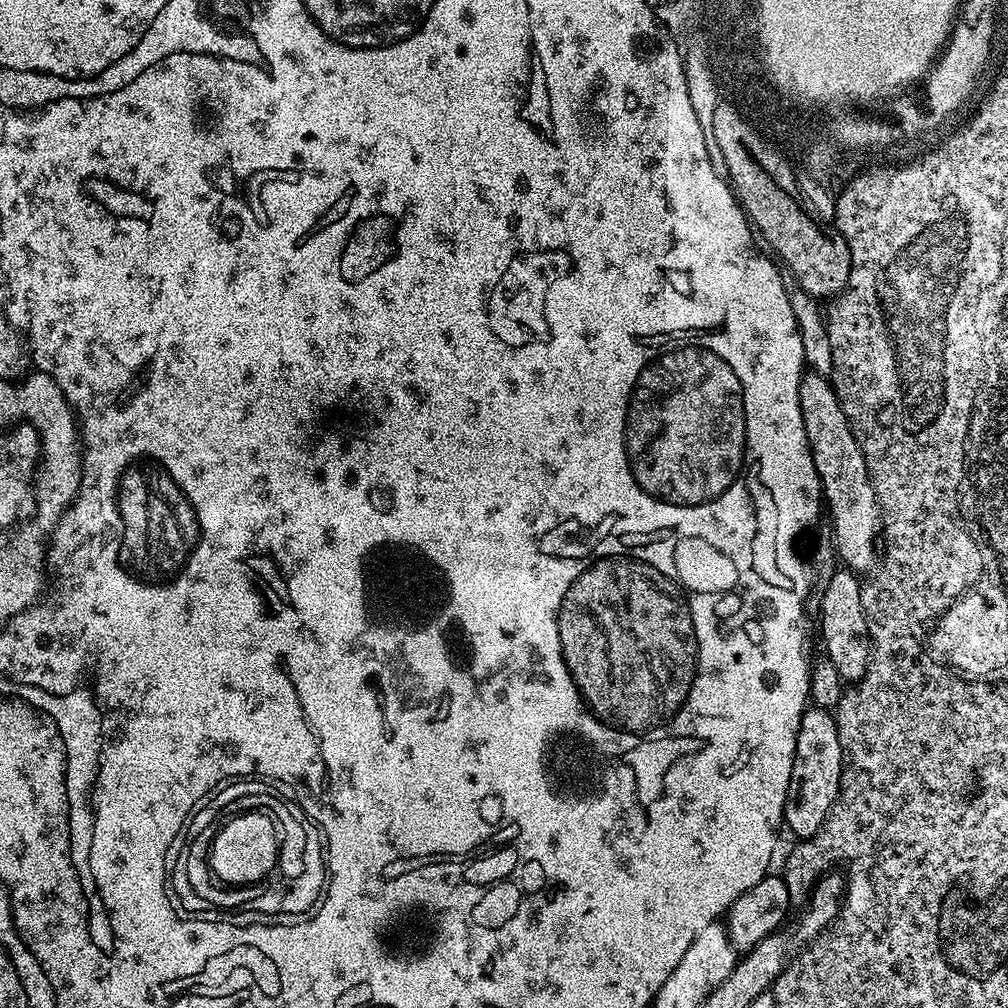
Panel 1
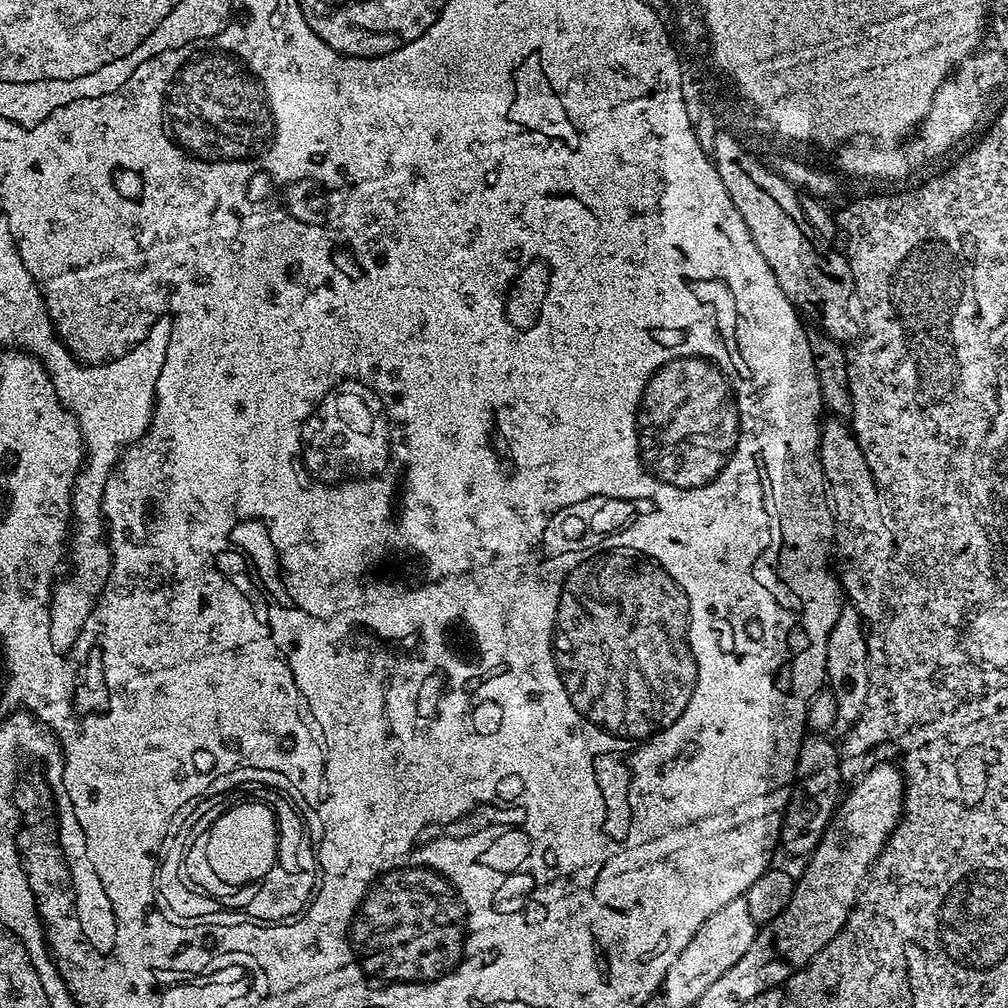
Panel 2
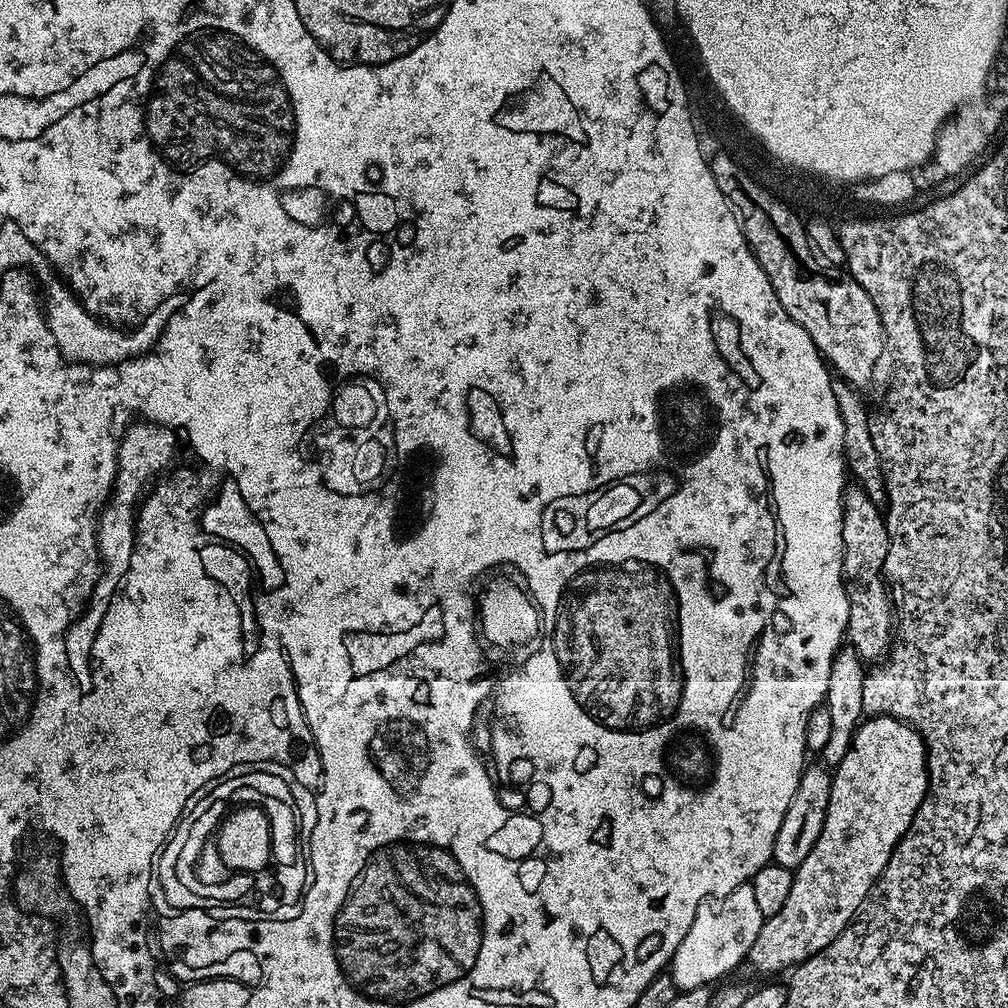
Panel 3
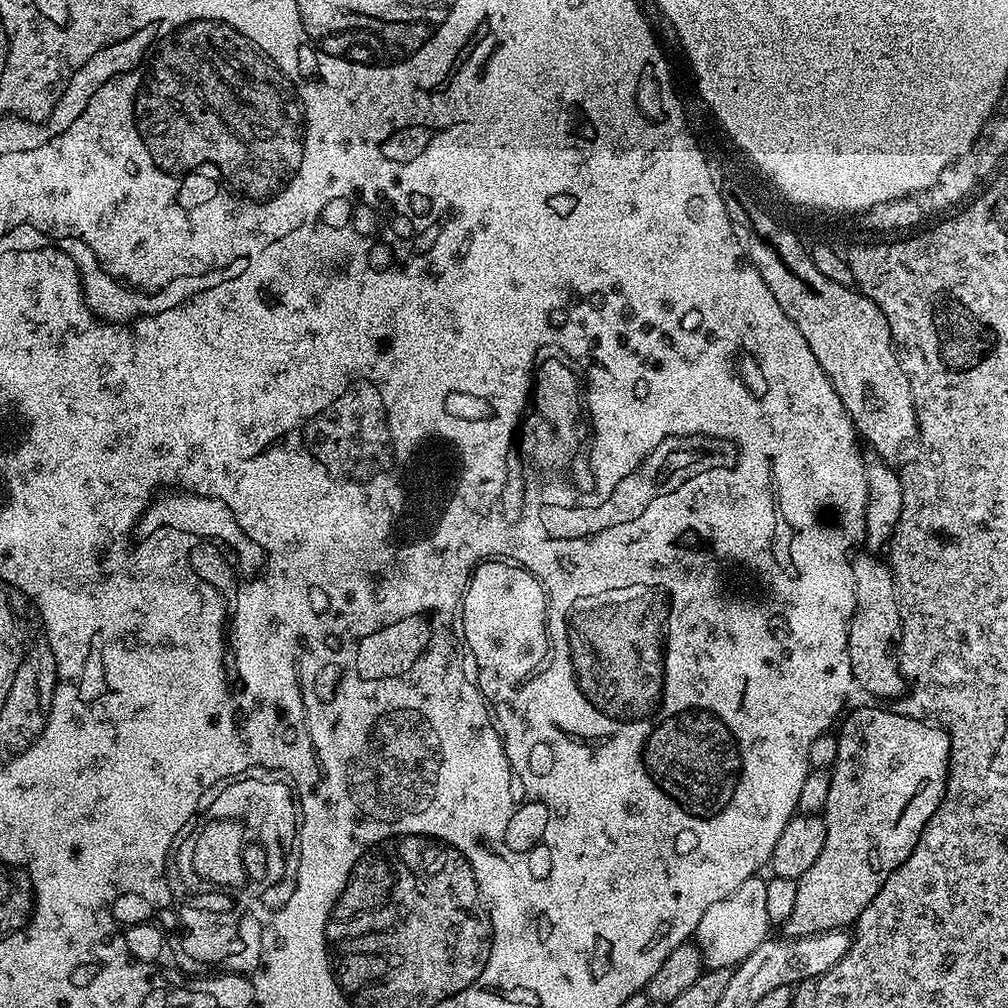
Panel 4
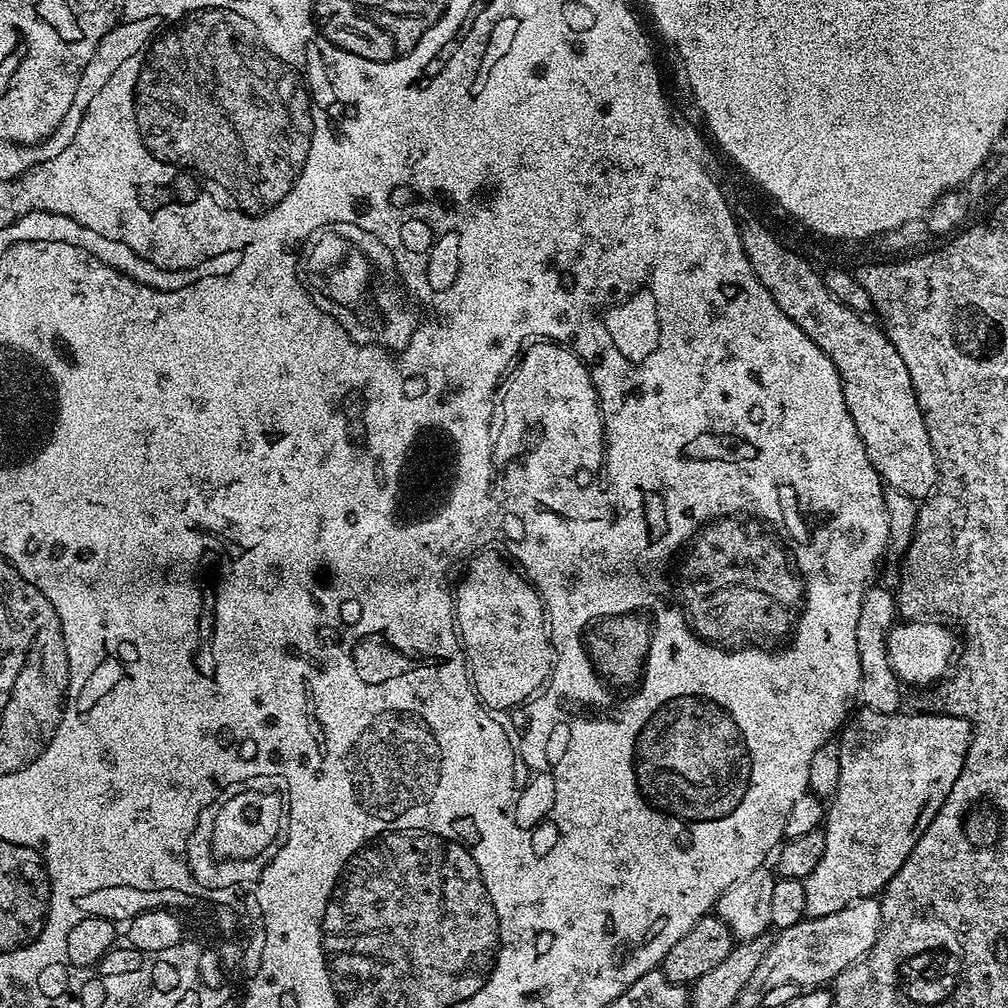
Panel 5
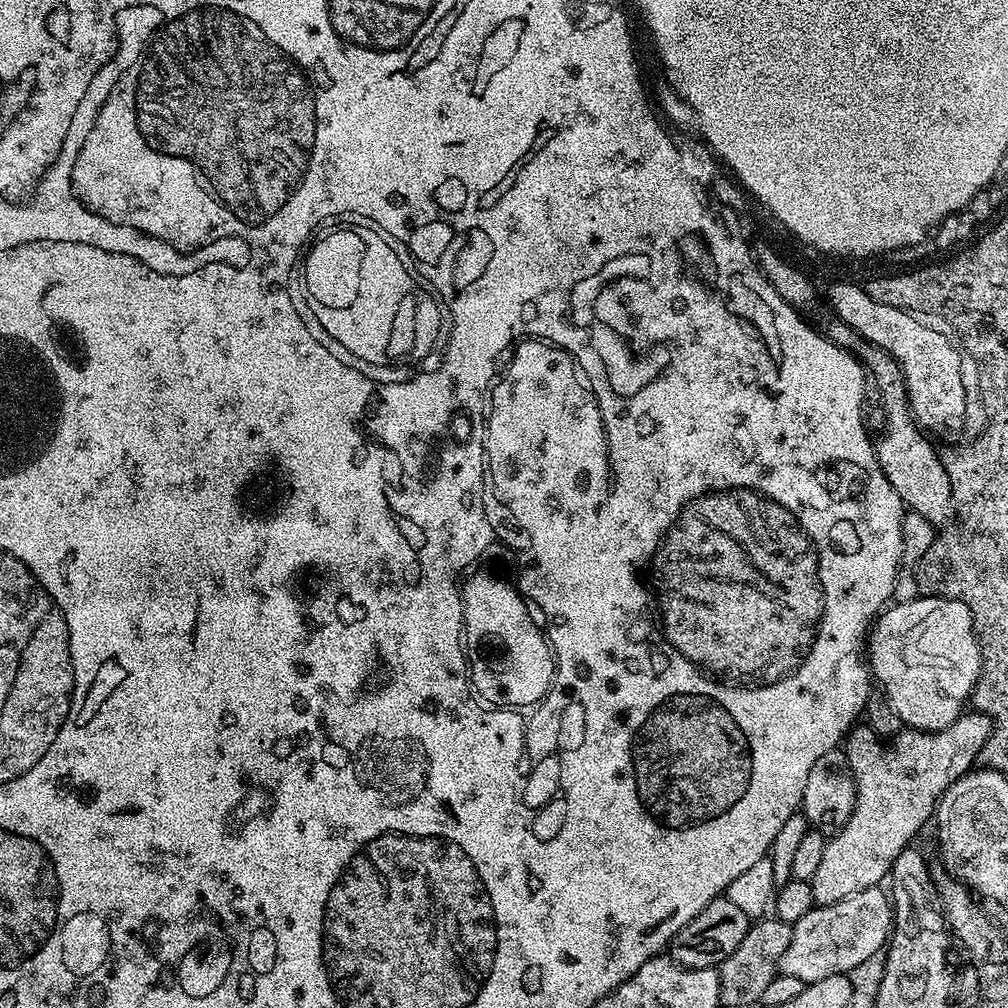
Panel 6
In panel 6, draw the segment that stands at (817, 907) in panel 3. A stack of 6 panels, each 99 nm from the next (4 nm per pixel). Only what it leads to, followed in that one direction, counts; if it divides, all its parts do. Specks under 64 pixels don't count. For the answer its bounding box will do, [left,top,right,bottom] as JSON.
[810,710,994,905]

